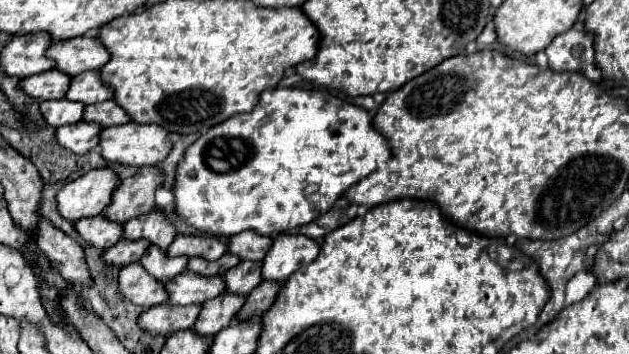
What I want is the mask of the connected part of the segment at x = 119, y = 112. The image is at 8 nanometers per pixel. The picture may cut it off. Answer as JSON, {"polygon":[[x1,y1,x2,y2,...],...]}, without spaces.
{"polygon":[[111,99,111,101,87,105,83,121,93,121,103,127,111,127,111,125,127,123,127,121,131,121,131,117,127,117,127,111,117,101]]}

